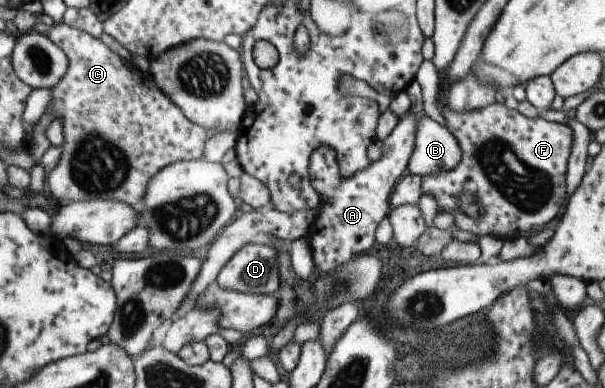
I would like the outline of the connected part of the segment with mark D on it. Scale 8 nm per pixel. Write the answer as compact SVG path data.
M247 243L219 270L216 287L247 294L276 294L277 251L271 245Z

